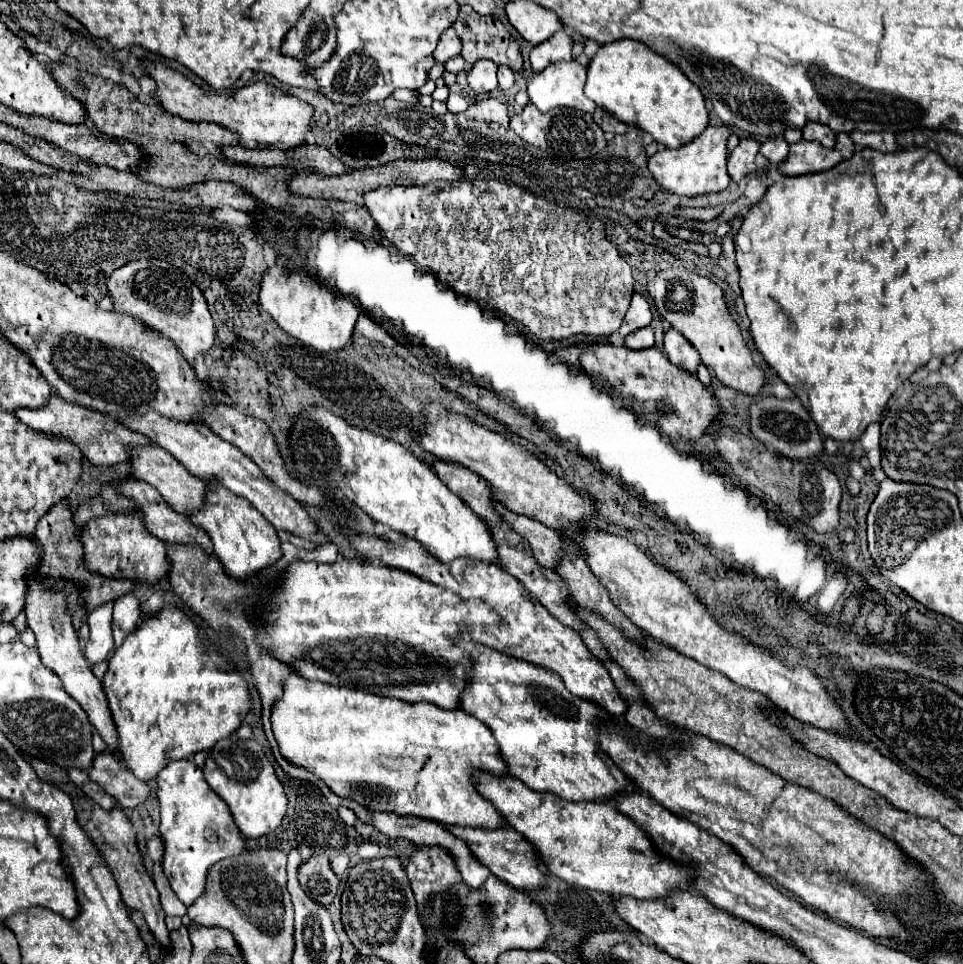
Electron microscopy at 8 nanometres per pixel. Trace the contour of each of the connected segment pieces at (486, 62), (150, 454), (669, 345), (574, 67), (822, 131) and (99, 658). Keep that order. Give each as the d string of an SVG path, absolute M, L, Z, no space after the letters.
M482 59L480 63L476 63L470 73L468 73L468 85L476 91L476 93L490 93L494 89L498 89L498 79L496 79L496 63L492 63L490 59Z
M146 445L146 447L136 447L132 451L132 459L130 459L130 471L134 473L134 477L138 477L140 481L156 487L160 491L160 495L164 497L164 501L178 513L194 513L198 511L204 501L206 501L206 493L208 487L204 485L202 479L194 477L188 473L188 469L184 469L184 465L180 465L166 449L156 447L156 445Z
M670 327L664 335L664 351L674 365L680 365L688 371L696 371L700 363L700 355L696 355L692 343L688 343L680 331L674 331L674 327Z
M558 61L528 81L528 97L540 111L572 107L594 113L596 103L584 95L586 69L576 61Z
M810 121L810 123L804 125L802 133L804 133L804 139L808 139L808 141L818 141L818 143L822 143L822 145L828 147L828 149L832 149L834 143L836 143L834 131L832 131L828 125L824 125L824 123L814 123L814 121Z
M102 603L88 615L90 639L88 639L88 645L84 647L84 657L92 665L106 661L114 651L110 621L112 621L112 603Z

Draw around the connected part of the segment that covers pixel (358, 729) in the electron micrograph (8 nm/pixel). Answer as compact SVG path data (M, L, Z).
M292 675L284 681L282 699L272 707L272 731L282 755L290 763L312 771L316 777L326 781L336 795L354 799L364 807L398 815L418 815L460 827L506 827L498 809L476 791L474 773L490 771L494 777L506 777L510 775L508 767L492 731L466 711L448 711L426 701L406 703Z

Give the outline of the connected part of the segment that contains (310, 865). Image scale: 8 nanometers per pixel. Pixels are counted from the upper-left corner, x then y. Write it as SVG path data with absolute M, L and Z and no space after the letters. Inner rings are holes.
M312 855L298 867L298 881L304 893L320 905L330 905L338 891L338 877L332 871L326 855Z

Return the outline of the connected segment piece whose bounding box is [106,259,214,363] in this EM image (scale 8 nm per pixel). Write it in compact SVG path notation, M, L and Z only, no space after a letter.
M140 259L140 261L132 261L132 263L126 263L124 267L116 269L108 277L106 285L114 299L114 309L118 313L128 313L136 319L142 319L144 323L150 323L152 329L160 331L162 335L168 335L176 343L176 347L182 351L182 355L188 359L188 363L194 363L196 355L204 355L214 345L214 323L210 317L206 299L204 299L202 291L186 277L186 273L174 271L174 269L162 269L162 267L156 267L148 259Z

